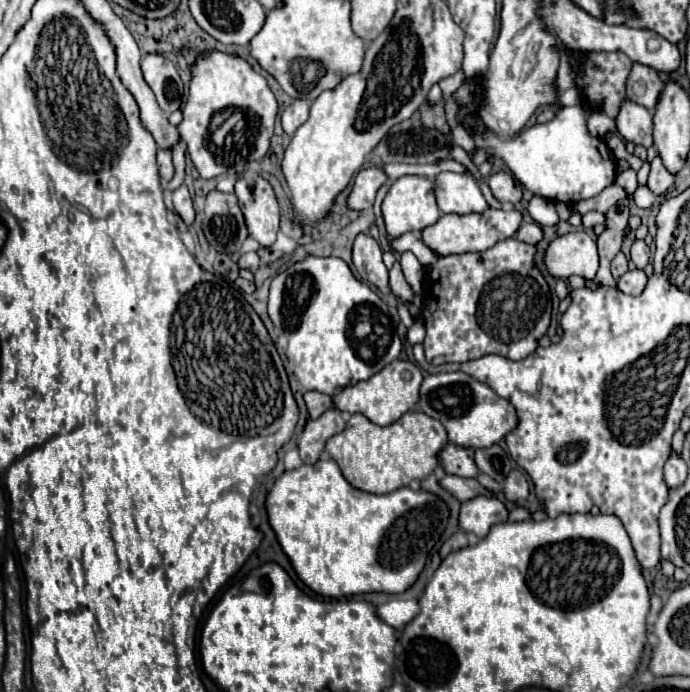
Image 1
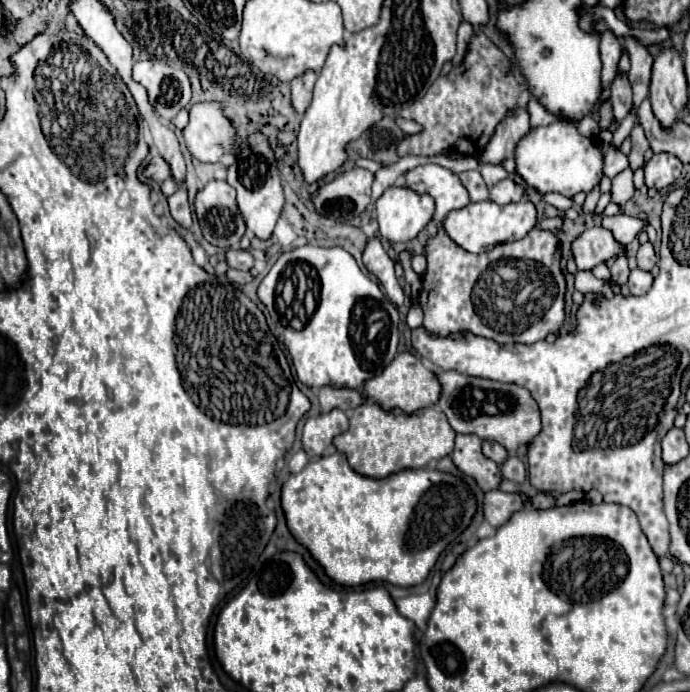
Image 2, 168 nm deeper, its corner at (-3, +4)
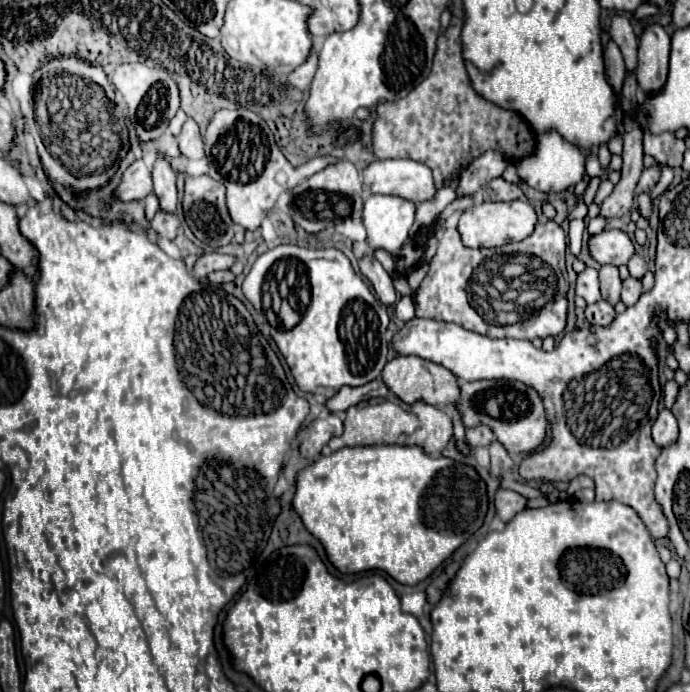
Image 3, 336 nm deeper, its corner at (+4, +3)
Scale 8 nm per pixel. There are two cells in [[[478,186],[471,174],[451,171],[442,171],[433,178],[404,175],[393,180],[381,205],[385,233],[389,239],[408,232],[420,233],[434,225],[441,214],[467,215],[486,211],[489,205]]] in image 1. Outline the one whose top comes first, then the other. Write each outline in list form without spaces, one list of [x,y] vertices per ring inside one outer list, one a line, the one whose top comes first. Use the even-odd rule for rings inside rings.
[[[442,171],[433,177],[436,204],[441,214],[467,215],[489,208],[474,176]]]
[[[404,175],[393,180],[389,189],[381,205],[385,233],[389,239],[397,238],[408,232],[420,233],[426,227],[434,225],[441,217],[440,209],[436,204],[433,178]]]

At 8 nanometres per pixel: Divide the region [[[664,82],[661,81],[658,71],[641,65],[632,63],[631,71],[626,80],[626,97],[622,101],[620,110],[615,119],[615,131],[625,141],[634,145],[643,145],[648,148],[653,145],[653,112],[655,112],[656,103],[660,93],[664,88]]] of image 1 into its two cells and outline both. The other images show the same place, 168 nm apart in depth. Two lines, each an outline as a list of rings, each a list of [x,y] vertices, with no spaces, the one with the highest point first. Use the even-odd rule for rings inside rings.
[[[632,63],[628,80],[626,80],[626,97],[629,101],[643,105],[648,112],[653,113],[664,84],[658,71],[652,67]]]
[[[624,99],[615,119],[615,131],[625,141],[648,148],[653,145],[653,114],[643,105]]]

